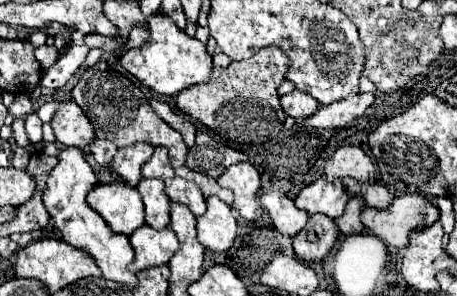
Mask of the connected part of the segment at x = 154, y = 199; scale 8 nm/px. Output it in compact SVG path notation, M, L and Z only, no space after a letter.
M141 179L137 191L145 203L145 223L155 229L163 229L169 225L169 209L171 199L163 191L163 181L159 179Z

